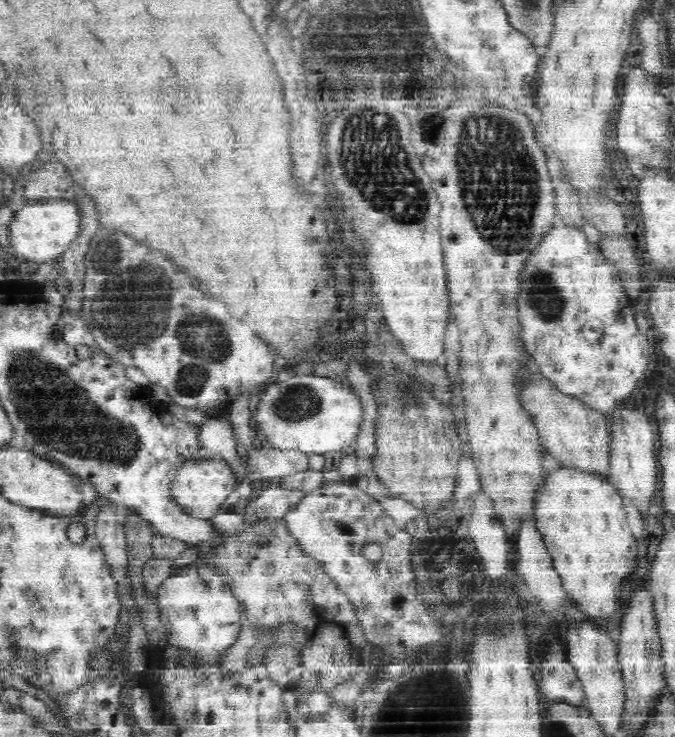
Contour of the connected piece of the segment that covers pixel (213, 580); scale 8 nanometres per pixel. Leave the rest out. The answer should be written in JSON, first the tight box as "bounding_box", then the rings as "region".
{"bounding_box":[156,563,242,666],"region":[[[205,563],[183,567],[179,571],[174,571],[159,586],[156,598],[159,616],[168,627],[171,642],[178,647],[187,648],[190,654],[200,661],[219,666],[219,663],[222,662],[222,654],[238,640],[238,636],[242,632],[241,602],[225,583],[225,578],[222,574],[215,567]]]}

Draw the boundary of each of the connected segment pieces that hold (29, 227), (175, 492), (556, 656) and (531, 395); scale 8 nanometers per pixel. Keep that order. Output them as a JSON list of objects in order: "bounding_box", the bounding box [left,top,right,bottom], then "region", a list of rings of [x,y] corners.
[{"bounding_box":[9,198,83,263],"region":[[[52,198],[29,202],[19,210],[10,223],[9,236],[16,257],[30,258],[36,263],[46,263],[68,250],[72,242],[80,238],[83,212],[76,198]]]},{"bounding_box":[170,458,236,519],"region":[[[222,458],[191,459],[178,466],[174,478],[170,482],[170,496],[186,513],[198,519],[212,519],[217,512],[216,508],[227,504],[229,494],[236,486],[236,474]]]},{"bounding_box":[537,648,586,708],"region":[[[552,648],[550,656],[546,655],[541,666],[541,680],[537,682],[543,701],[549,706],[566,703],[583,708],[586,691],[574,668],[564,660],[564,654],[558,648]]]},{"bounding_box":[521,372,612,479],"region":[[[535,372],[534,376],[530,376],[527,380],[529,380],[529,383],[522,389],[521,401],[525,409],[533,414],[542,444],[547,448],[546,468],[548,470],[570,468],[606,479],[610,472],[612,452],[612,434],[608,430],[606,414],[584,406],[576,397],[564,395],[554,388],[554,385],[548,379],[543,378],[540,372]]]}]

